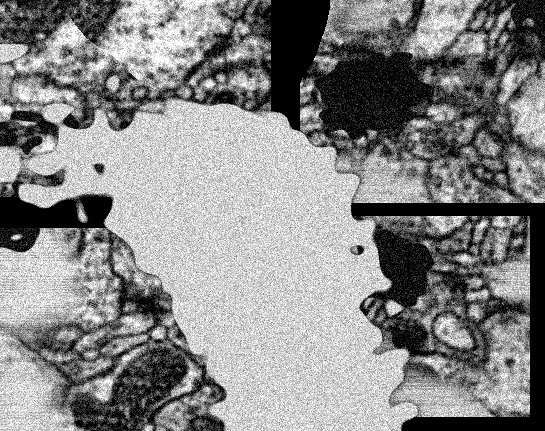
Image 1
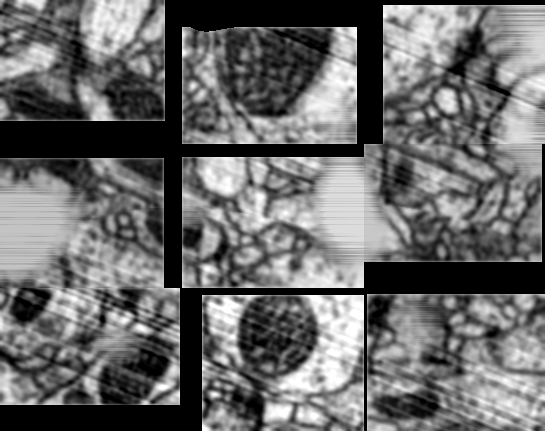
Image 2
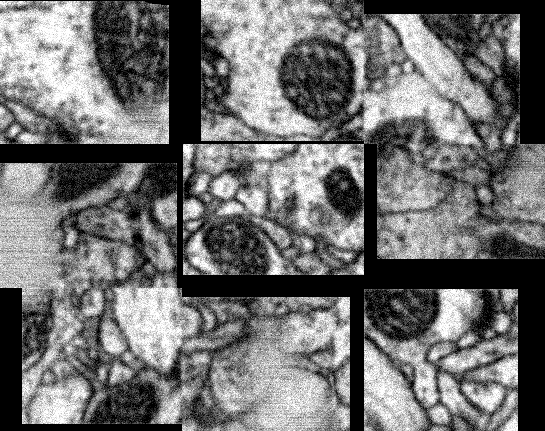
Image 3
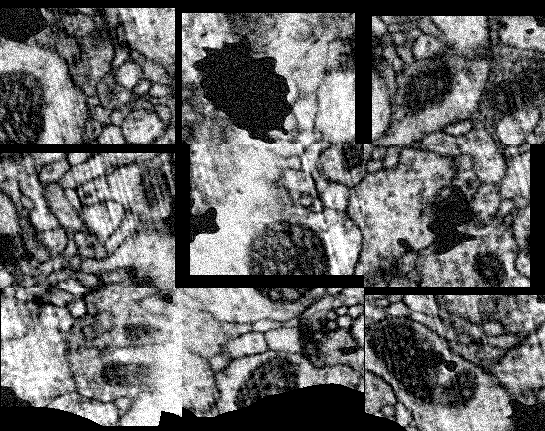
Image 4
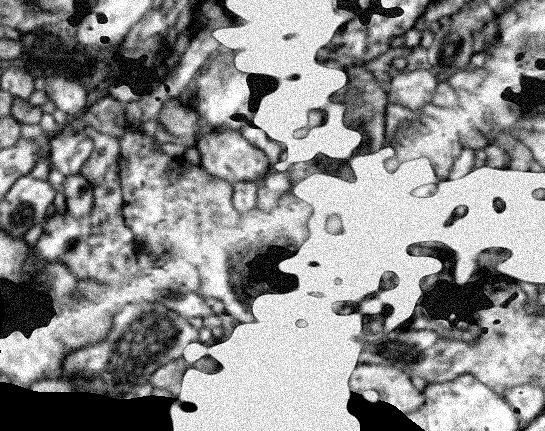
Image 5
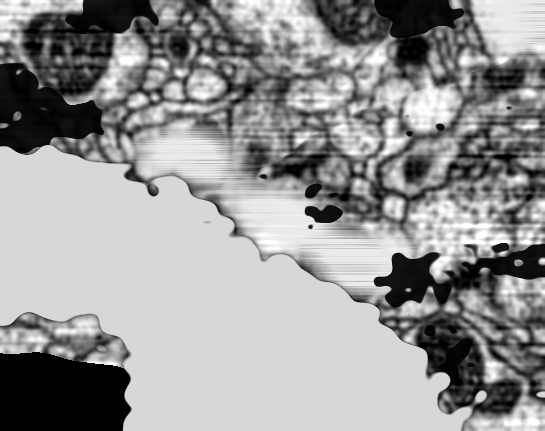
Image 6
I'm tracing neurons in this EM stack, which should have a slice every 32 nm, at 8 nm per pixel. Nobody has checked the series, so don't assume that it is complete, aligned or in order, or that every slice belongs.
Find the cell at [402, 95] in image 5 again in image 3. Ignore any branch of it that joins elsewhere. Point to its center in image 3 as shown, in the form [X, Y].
[184, 323]

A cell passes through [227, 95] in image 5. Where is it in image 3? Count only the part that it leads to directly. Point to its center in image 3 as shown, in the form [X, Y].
[56, 413]

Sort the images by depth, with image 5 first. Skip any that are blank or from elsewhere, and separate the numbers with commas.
5, 1, 6, 4, 2, 3

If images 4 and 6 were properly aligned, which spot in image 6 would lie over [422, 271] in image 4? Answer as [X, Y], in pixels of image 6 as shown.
[495, 281]

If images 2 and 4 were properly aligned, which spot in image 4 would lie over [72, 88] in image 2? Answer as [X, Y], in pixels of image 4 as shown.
[494, 65]

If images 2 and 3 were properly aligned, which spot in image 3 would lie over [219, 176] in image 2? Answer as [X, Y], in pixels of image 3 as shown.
[26, 183]

